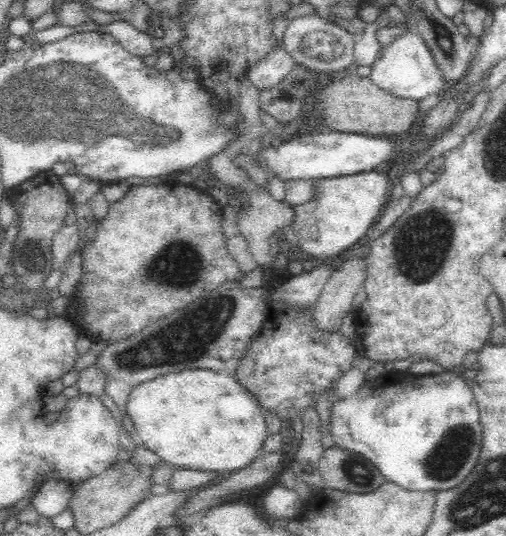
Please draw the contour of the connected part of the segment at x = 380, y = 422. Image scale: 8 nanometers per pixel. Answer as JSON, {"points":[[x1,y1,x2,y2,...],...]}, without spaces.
{"points":[[390,371,369,376,359,390,349,395,333,394,329,431,334,444,369,460,388,481,413,492,448,490,458,486,472,472,482,448,482,427,478,403,472,390,456,371,438,375,414,375]]}

